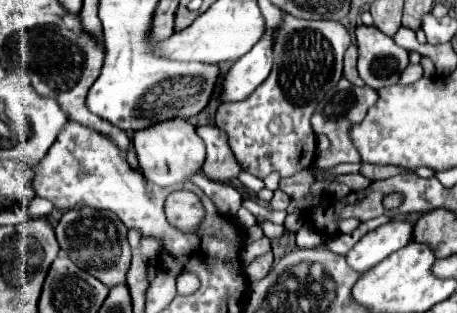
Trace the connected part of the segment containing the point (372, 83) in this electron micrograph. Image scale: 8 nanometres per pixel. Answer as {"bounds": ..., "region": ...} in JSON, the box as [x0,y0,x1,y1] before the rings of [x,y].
{"bounds":[356,26,408,90],"region":[[[376,26],[356,28],[358,72],[366,86],[378,90],[398,84],[400,72],[408,66],[408,52]]]}

